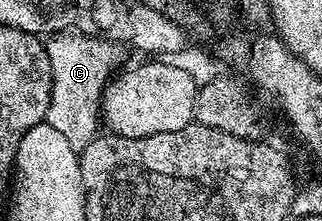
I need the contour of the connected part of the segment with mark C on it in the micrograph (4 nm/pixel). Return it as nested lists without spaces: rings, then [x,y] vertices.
[[[62,33],[46,40],[50,63],[50,101],[45,121],[64,134],[65,141],[80,152],[98,134],[102,91],[125,59],[124,44],[106,37]]]

